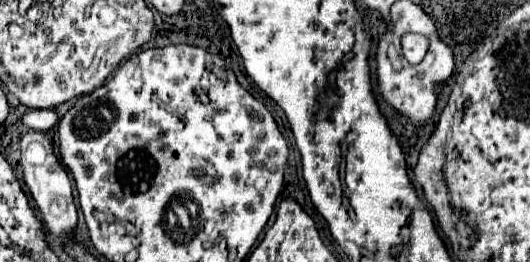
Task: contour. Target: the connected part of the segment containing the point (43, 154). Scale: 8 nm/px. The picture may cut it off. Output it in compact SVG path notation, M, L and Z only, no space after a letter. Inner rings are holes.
M29 131L29 133L23 135L23 139L21 139L23 179L25 179L25 183L31 191L31 197L35 199L41 221L43 221L45 229L51 233L51 237L55 237L55 239L71 237L71 233L77 227L77 209L75 209L75 203L73 203L71 181L67 177L67 171L57 161L51 141L49 143L47 141L49 141L49 137L45 137L37 131Z

